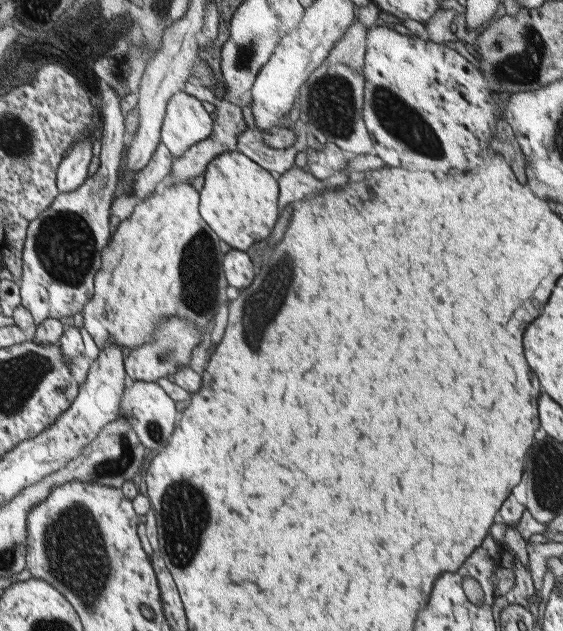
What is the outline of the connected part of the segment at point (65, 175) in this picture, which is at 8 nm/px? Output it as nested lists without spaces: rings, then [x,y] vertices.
[[[92,134],[86,138],[76,140],[67,152],[67,156],[59,164],[59,192],[74,192],[85,184],[89,176],[89,166],[93,157]]]

